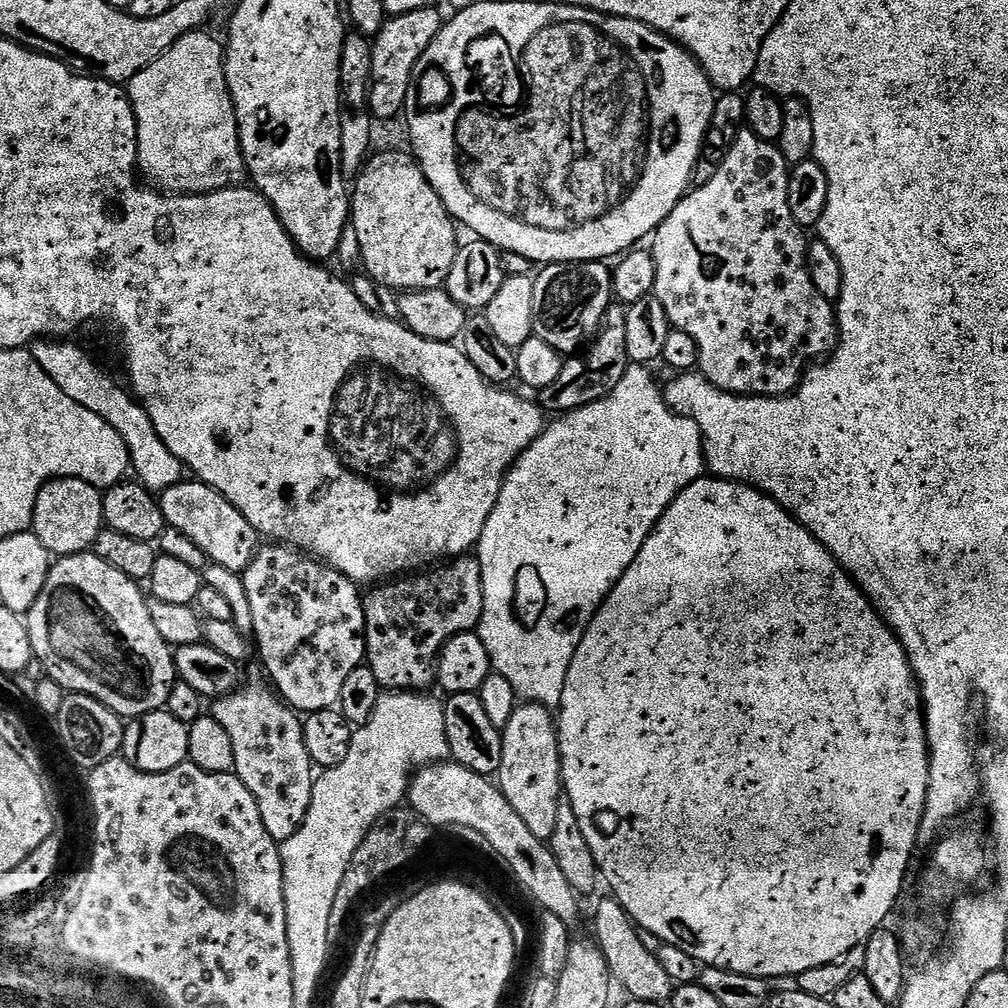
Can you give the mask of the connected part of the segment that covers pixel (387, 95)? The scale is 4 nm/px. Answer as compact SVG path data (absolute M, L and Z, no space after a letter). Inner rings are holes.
M433 6L388 16L380 33L371 41L373 70L367 107L376 120L395 120L404 112L404 103L408 100L408 91L412 85L414 66L418 58L422 58L430 42L434 42L434 38L440 35L442 19L440 20L438 8Z

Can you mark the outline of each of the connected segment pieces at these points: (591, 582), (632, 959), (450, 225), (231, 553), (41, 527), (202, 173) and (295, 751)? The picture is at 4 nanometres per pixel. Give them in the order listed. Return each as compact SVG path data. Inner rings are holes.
M629 363L626 374L622 374L622 382L618 382L618 386L614 386L614 390L606 394L606 398L553 419L556 421L553 424L551 421L543 434L516 459L508 475L504 477L504 485L498 494L498 502L494 502L494 510L490 510L490 518L486 518L486 526L482 530L478 545L484 587L484 609L478 625L478 635L486 646L494 671L502 674L502 678L506 678L510 686L514 686L521 701L543 704L549 710L559 709L570 662L582 642L584 632L596 617L596 612L604 604L605 598L612 593L613 586L620 581L622 574L626 574L634 558L638 558L638 550L642 550L646 538L656 529L656 523L672 505L674 498L678 498L678 494L682 494L686 486L690 486L705 475L704 439L698 426L693 420L677 416L670 410L670 406L664 400L661 381L658 382L652 377L652 370L651 367L642 364Z
M607 899L597 906L596 918L592 924L596 930L594 933L596 945L606 958L613 981L619 987L621 984L633 1000L654 1002L657 1006L663 1005L663 1000L664 1003L671 1001L674 985L670 974L666 974L662 962L658 962L658 958L650 954L646 946L642 946L642 941L638 939L638 925L632 915L616 899Z
M404 150L378 152L364 164L350 192L350 228L356 231L356 244L360 247L365 270L378 283L388 288L400 288L399 291L405 293L443 288L447 282L458 247L458 225L446 210L442 198L438 198L434 186L430 186L415 155Z
M188 483L175 484L159 493L160 509L167 527L182 530L182 534L186 534L186 538L190 538L194 546L198 546L208 555L211 563L231 572L243 574L258 551L256 528L250 526L246 517L221 492L216 492L209 484Z
M72 476L51 480L42 486L34 506L31 531L35 532L42 546L46 546L53 557L73 556L89 551L104 527L104 497L101 489L75 480Z
M197 30L186 34L126 85L128 101L136 115L136 162L139 175L153 189L165 194L197 196L203 192L235 188L246 180L236 111L224 77L224 48L221 41L219 44L206 33Z
M267 683L246 684L237 687L229 696L221 696L211 705L210 712L222 726L222 730L230 734L230 742L234 746L234 774L244 783L246 790L254 794L262 814L262 826L266 826L266 834L270 834L270 838L281 845L294 838L306 818L306 810L312 797L314 765L306 750L301 717Z

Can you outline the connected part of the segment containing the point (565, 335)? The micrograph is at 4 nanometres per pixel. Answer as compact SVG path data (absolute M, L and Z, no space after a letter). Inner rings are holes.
M585 260L578 264L546 264L539 271L532 281L532 335L542 338L542 342L550 342L561 354L579 353L601 331L608 307L614 302L612 268L599 260Z

